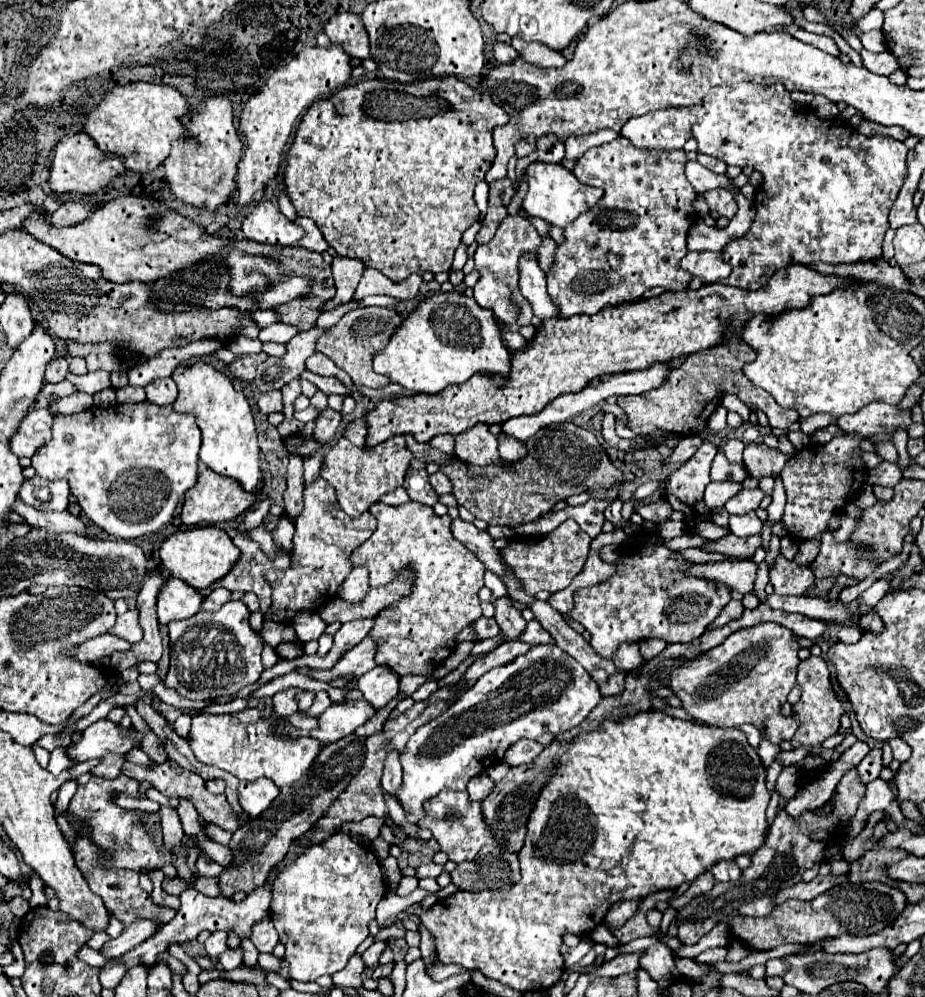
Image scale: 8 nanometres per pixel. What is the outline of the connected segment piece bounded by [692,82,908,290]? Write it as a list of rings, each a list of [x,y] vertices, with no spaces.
[[[741,82],[710,88],[698,110],[698,118],[692,126],[698,152],[716,156],[727,165],[742,169],[750,166],[764,176],[764,182],[754,198],[756,218],[750,230],[722,248],[722,260],[732,266],[732,274],[722,280],[724,284],[742,290],[758,290],[766,286],[774,272],[792,264],[856,264],[870,262],[870,258],[878,260],[878,256],[882,256],[884,234],[890,228],[888,212],[906,176],[908,148],[904,142],[894,138],[862,136],[844,126],[846,122],[822,120],[816,118],[812,110],[802,108],[808,106],[792,102],[790,92],[782,84],[765,88],[751,82]]]

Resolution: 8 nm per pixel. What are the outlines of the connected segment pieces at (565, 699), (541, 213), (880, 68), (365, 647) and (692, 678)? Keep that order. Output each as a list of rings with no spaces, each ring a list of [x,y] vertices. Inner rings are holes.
[[[536,644],[528,654],[488,670],[450,710],[418,728],[400,754],[404,780],[398,798],[408,812],[408,820],[418,822],[424,800],[444,788],[466,790],[466,784],[478,776],[478,770],[502,762],[514,742],[522,738],[536,740],[542,734],[558,736],[576,728],[600,698],[590,674],[556,644]]]
[[[534,162],[528,166],[526,176],[528,176],[528,194],[522,202],[522,208],[526,210],[526,214],[542,218],[548,224],[554,224],[560,228],[568,226],[580,214],[584,214],[586,210],[596,206],[604,194],[602,188],[594,188],[594,186],[586,186],[586,184],[578,182],[578,178],[570,170],[566,170],[562,164]]]
[[[862,50],[860,56],[864,60],[864,68],[868,68],[874,74],[888,76],[888,74],[892,74],[892,72],[896,72],[900,68],[898,58],[894,58],[894,54],[890,54],[890,50],[886,50],[882,54],[872,54],[868,50]]]
[[[366,636],[358,646],[354,646],[352,650],[348,650],[334,664],[334,668],[330,668],[330,670],[299,667],[295,671],[316,680],[322,680],[322,682],[332,682],[332,680],[338,680],[338,678],[344,678],[344,676],[352,676],[346,682],[344,690],[354,690],[356,688],[356,680],[376,666],[376,662],[374,662],[374,650],[376,650],[376,644],[372,642],[372,638]]]
[[[762,622],[730,634],[720,646],[702,654],[692,662],[666,662],[662,672],[670,678],[670,688],[682,700],[684,710],[710,726],[766,724],[766,738],[772,744],[790,741],[798,722],[780,714],[788,692],[796,686],[798,636],[776,622]],[[752,652],[752,654],[750,654]]]

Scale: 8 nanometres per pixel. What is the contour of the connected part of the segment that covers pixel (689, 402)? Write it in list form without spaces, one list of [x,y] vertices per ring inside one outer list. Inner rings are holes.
[[[724,342],[710,350],[690,354],[678,368],[672,368],[668,372],[666,382],[660,388],[654,388],[638,396],[636,394],[622,396],[618,398],[618,406],[628,414],[630,420],[628,426],[636,434],[654,434],[662,430],[680,436],[688,436],[688,434],[696,436],[706,428],[708,418],[714,414],[714,410],[722,404],[722,398],[728,394],[738,396],[744,404],[748,404],[750,410],[762,410],[768,416],[770,426],[794,424],[798,420],[796,410],[784,410],[762,388],[754,384],[746,384],[742,366],[752,362],[754,358],[756,358],[756,350],[752,346],[746,346],[746,342]],[[770,406],[778,406],[778,408],[770,408]]]

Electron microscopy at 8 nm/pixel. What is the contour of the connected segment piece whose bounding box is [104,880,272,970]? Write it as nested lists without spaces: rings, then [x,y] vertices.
[[[266,880],[262,886],[254,888],[242,902],[234,902],[232,898],[210,898],[200,894],[194,888],[186,888],[180,894],[180,910],[176,914],[176,918],[172,922],[168,922],[160,932],[156,932],[152,938],[148,938],[146,942],[140,942],[138,946],[134,946],[134,950],[126,952],[124,956],[112,958],[106,962],[104,968],[112,968],[112,966],[124,966],[126,970],[134,968],[134,966],[150,966],[156,962],[156,954],[166,950],[166,946],[170,942],[188,942],[194,940],[202,930],[224,930],[224,932],[234,932],[240,936],[240,940],[246,940],[252,936],[252,926],[256,922],[260,922],[264,916],[270,914],[270,902],[272,902],[272,882]]]

